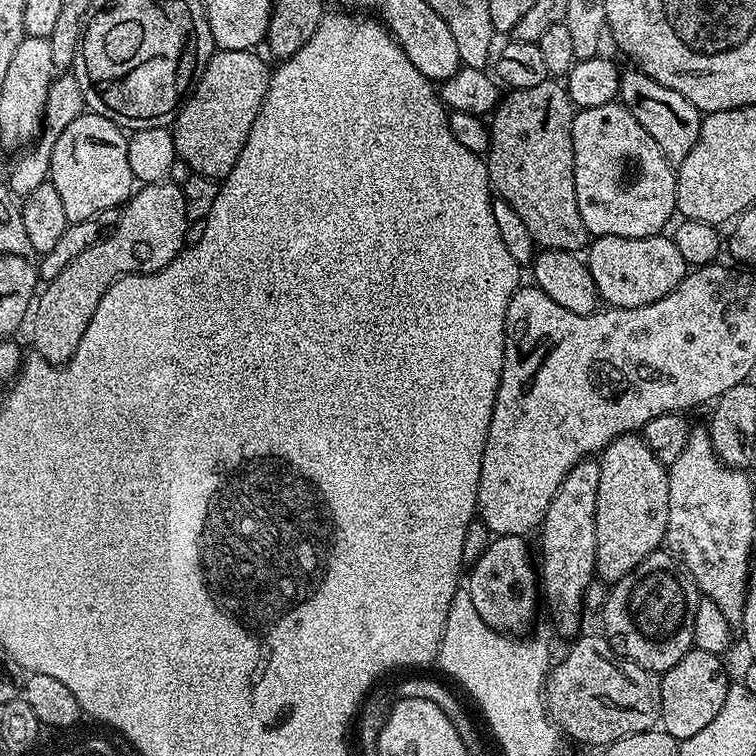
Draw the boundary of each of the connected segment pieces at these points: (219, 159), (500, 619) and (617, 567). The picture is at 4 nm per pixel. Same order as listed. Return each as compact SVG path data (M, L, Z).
M256 50L213 51L200 79L181 104L175 124L171 125L177 157L213 182L223 180L234 170L234 162L238 162L238 154L246 146L250 126L264 105L270 64L258 53Z
M497 536L471 565L472 577L467 577L466 591L471 594L474 610L496 632L520 634L532 624L538 604L538 568L534 556L528 553L529 541L523 536Z
M635 432L615 436L599 453L598 463L598 506L594 510L594 535L598 538L596 576L611 586L626 578L626 574L665 543L666 522L670 522L670 482L665 464L654 458L654 450L646 446L643 435Z

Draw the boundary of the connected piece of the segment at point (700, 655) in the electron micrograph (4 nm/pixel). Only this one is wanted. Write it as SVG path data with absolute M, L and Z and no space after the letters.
M693 646L660 676L660 724L676 741L698 734L722 709L730 685L730 678L724 673L724 662L721 657Z

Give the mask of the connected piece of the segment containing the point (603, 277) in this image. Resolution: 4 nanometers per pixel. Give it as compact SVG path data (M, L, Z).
M664 234L642 238L597 236L586 249L586 263L601 301L614 308L650 306L650 302L666 298L690 271L678 246Z

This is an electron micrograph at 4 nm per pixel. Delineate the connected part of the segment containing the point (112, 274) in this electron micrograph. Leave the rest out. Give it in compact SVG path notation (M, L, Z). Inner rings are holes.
M172 183L141 187L123 205L116 229L97 240L94 246L82 250L58 278L43 285L30 320L35 355L46 358L51 364L66 364L74 350L78 350L78 342L82 342L82 334L86 334L86 326L90 326L98 302L102 302L102 294L106 294L115 280L121 276L161 272L179 252L184 251L190 223L188 204L184 201L183 190Z

